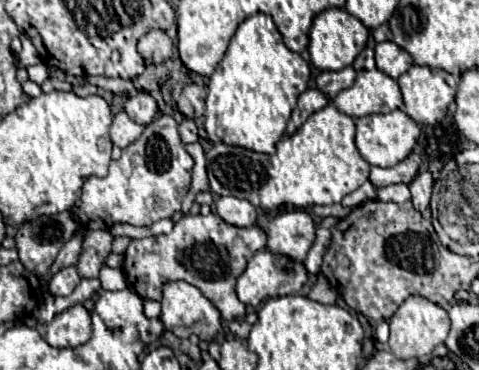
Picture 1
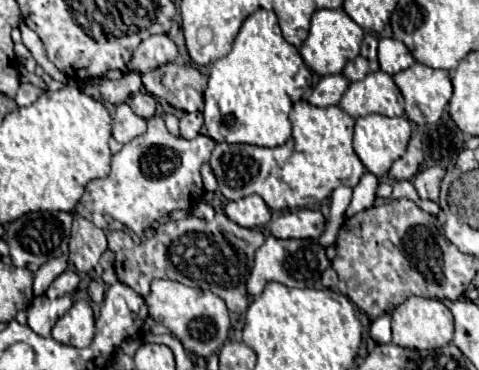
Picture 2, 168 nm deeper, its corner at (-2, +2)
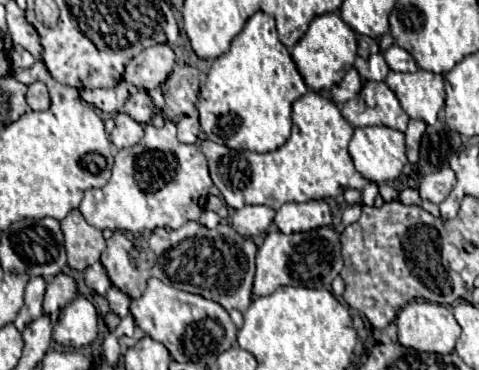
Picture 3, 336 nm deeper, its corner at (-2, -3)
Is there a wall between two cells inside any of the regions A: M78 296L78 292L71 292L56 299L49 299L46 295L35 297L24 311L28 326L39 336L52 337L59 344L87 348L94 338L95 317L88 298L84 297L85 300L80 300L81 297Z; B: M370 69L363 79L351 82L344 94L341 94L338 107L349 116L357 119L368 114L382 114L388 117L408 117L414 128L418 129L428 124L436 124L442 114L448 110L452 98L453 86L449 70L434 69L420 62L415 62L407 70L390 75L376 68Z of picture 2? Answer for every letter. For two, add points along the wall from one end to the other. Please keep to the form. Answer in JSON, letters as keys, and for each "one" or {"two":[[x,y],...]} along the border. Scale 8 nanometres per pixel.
{"A":{"two":[[78,297],[55,322],[50,330],[51,336]]},"B":{"two":[[393,75],[393,82],[403,98],[405,114]]}}

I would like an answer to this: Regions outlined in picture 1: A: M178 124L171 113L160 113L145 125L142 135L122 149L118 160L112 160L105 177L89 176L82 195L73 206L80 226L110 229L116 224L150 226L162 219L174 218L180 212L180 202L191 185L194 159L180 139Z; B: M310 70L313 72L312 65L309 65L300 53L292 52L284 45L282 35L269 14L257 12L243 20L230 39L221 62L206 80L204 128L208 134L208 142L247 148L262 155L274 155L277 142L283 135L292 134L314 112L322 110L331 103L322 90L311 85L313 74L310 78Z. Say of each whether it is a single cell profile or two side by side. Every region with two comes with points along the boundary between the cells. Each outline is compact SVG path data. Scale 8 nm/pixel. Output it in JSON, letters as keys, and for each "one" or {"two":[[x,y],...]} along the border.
{"A":"one","B":{"two":[[311,85],[297,98],[290,112],[285,133]]}}

